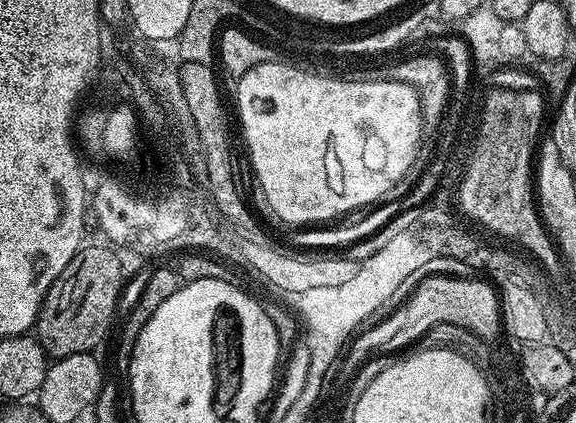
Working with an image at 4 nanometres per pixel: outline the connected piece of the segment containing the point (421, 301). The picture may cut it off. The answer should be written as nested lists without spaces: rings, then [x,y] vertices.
[[[434,274],[422,280],[400,307],[392,309],[392,312],[372,329],[355,336],[352,352],[342,359],[346,376],[354,376],[373,356],[391,356],[393,353],[403,352],[407,343],[415,344],[428,330],[433,329],[434,325],[440,325],[442,322],[461,326],[469,336],[477,335],[480,339],[498,338],[500,331],[502,335],[501,296],[490,284],[483,283],[478,278],[480,277],[460,279],[458,276]]]

